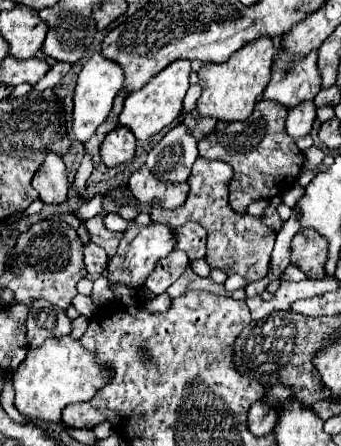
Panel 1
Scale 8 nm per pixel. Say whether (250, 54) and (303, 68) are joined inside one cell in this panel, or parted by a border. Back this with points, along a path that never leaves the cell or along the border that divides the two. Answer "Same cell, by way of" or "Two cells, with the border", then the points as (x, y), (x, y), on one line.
Two cells, with the border (261, 99), (263, 91), (270, 81), (271, 65), (273, 64), (273, 57), (276, 51), (275, 39)

